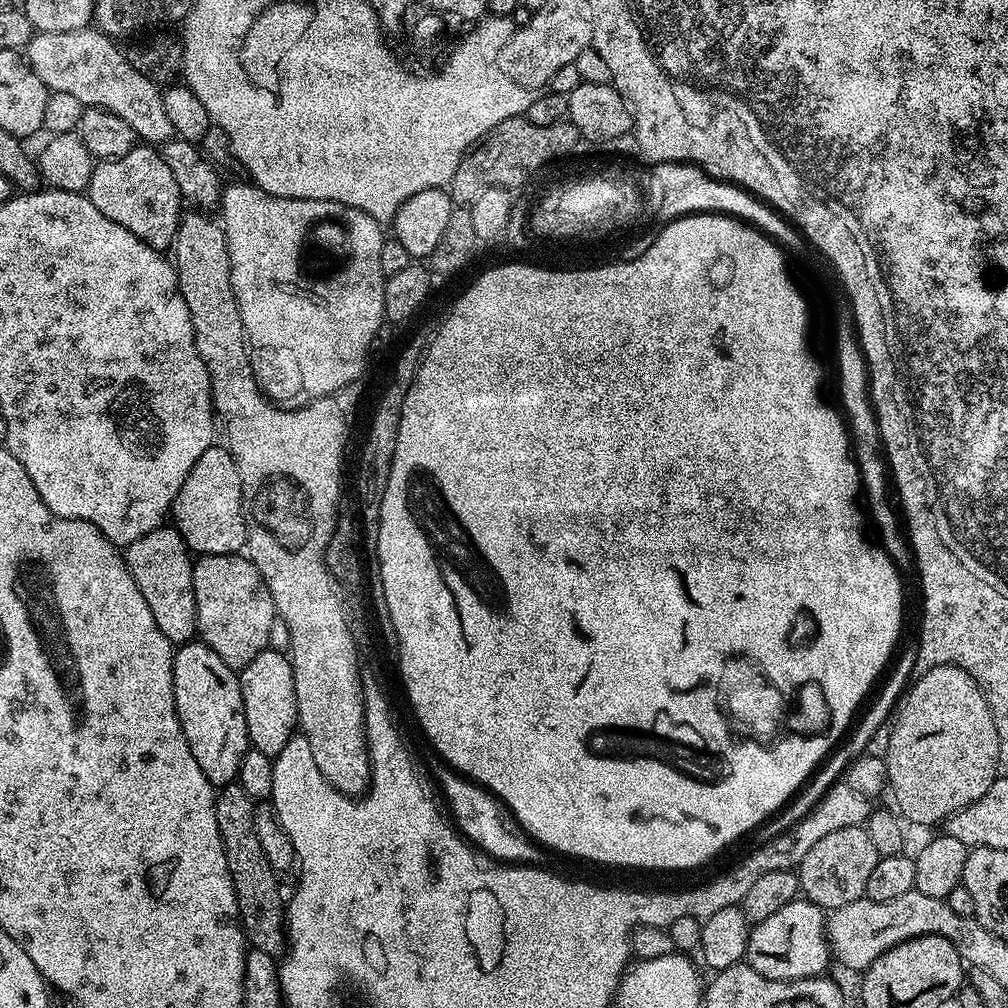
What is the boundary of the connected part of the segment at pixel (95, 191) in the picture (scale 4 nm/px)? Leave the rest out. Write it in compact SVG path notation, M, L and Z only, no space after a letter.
M137 146L117 160L101 160L92 169L86 195L118 226L126 226L130 234L142 238L150 247L168 250L176 243L176 231L182 215L182 197L170 166L152 146Z

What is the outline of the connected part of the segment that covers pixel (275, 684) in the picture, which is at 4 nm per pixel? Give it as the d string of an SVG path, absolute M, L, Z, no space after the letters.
M265 648L258 658L254 658L254 662L238 672L249 745L273 758L282 754L286 742L290 742L290 738L298 732L298 698L294 694L292 662L285 653L283 656L274 648Z

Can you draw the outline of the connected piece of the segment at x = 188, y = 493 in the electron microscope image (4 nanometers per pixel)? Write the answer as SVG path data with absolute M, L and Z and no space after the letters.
M213 446L190 466L190 474L186 474L186 482L182 482L182 490L172 503L171 523L182 534L189 549L200 556L231 556L245 551L248 543L248 527L244 521L244 503L242 502L242 482L238 478L238 466L228 453L227 447Z

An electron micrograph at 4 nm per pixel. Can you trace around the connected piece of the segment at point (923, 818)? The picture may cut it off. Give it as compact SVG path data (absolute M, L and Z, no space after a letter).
M935 668L916 679L903 693L890 720L888 788L907 823L932 826L982 798L998 779L1000 730L994 726L984 692L966 670Z

